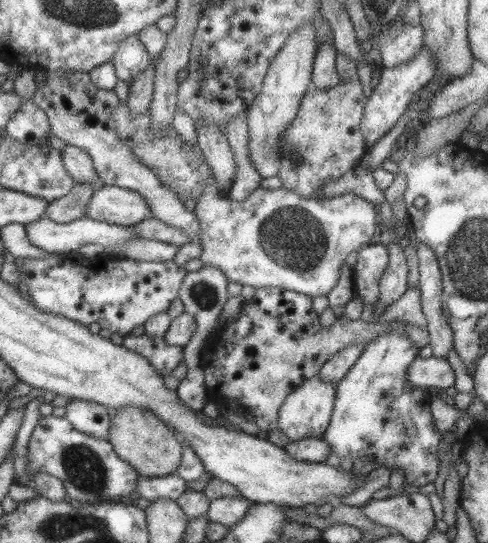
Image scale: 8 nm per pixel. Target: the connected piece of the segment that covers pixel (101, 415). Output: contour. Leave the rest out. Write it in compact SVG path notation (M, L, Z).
M72 398L66 404L66 412L63 417L74 430L83 432L86 436L107 440L110 416L101 404Z

